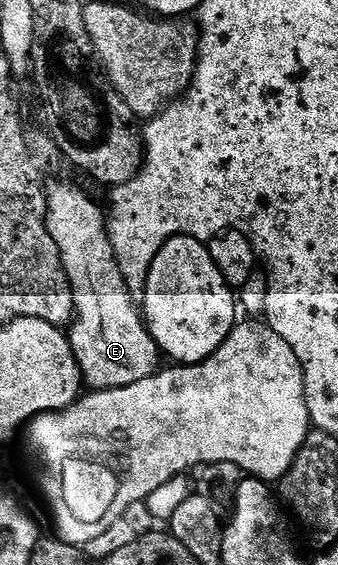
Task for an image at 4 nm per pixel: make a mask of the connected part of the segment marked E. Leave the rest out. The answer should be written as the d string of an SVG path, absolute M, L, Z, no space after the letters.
M60 181L57 185L49 184L46 189L46 212L44 214L44 221L48 225L50 235L54 239L54 243L58 247L60 252L60 258L64 264L64 270L68 276L68 282L72 288L72 294L74 295L74 307L76 308L74 314L74 320L70 325L70 332L68 333L68 342L72 345L72 351L76 356L76 365L80 369L80 375L83 384L87 386L89 390L95 391L98 389L124 389L130 383L138 383L138 379L144 379L150 374L157 372L162 365L162 354L160 349L156 345L156 340L151 335L151 332L142 316L141 310L138 308L132 300L134 300L133 294L130 292L128 285L124 281L122 271L118 267L116 262L116 256L114 255L114 247L112 241L108 237L108 223L106 220L106 213L99 209L82 190L76 185L71 185L68 181Z

